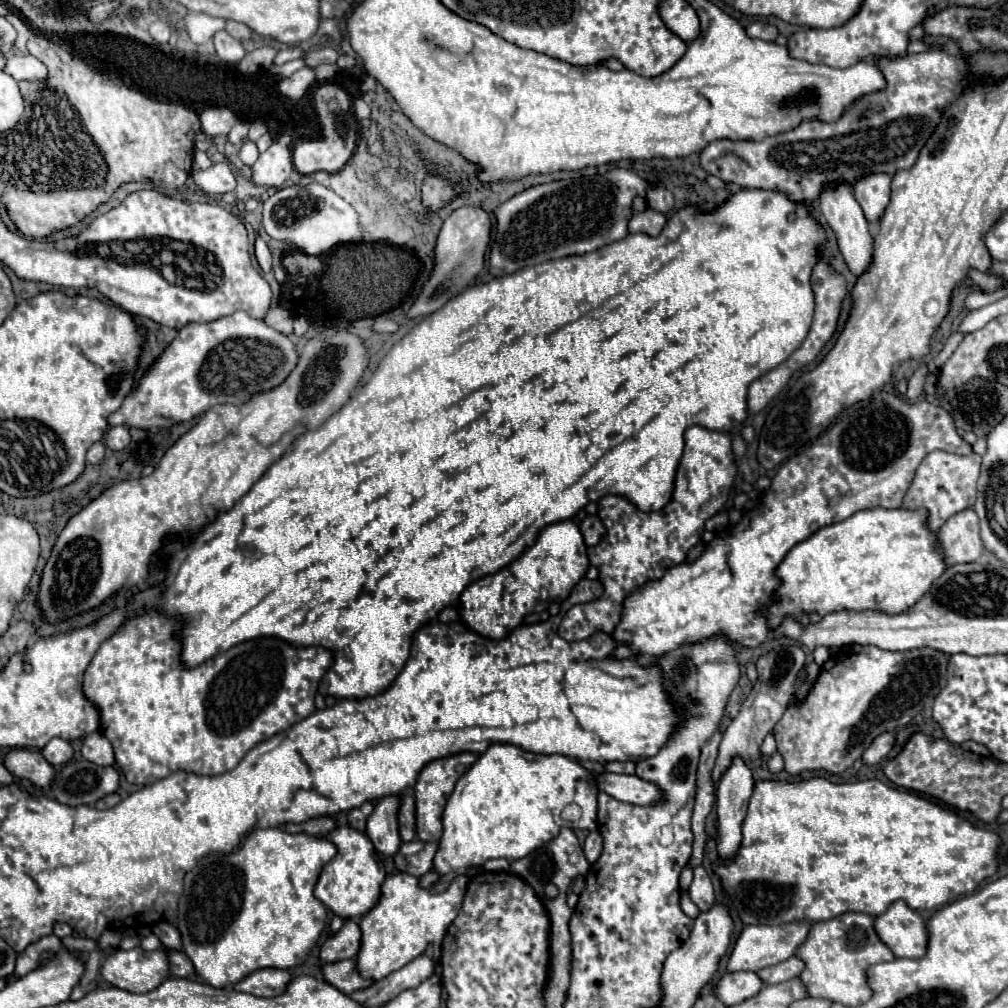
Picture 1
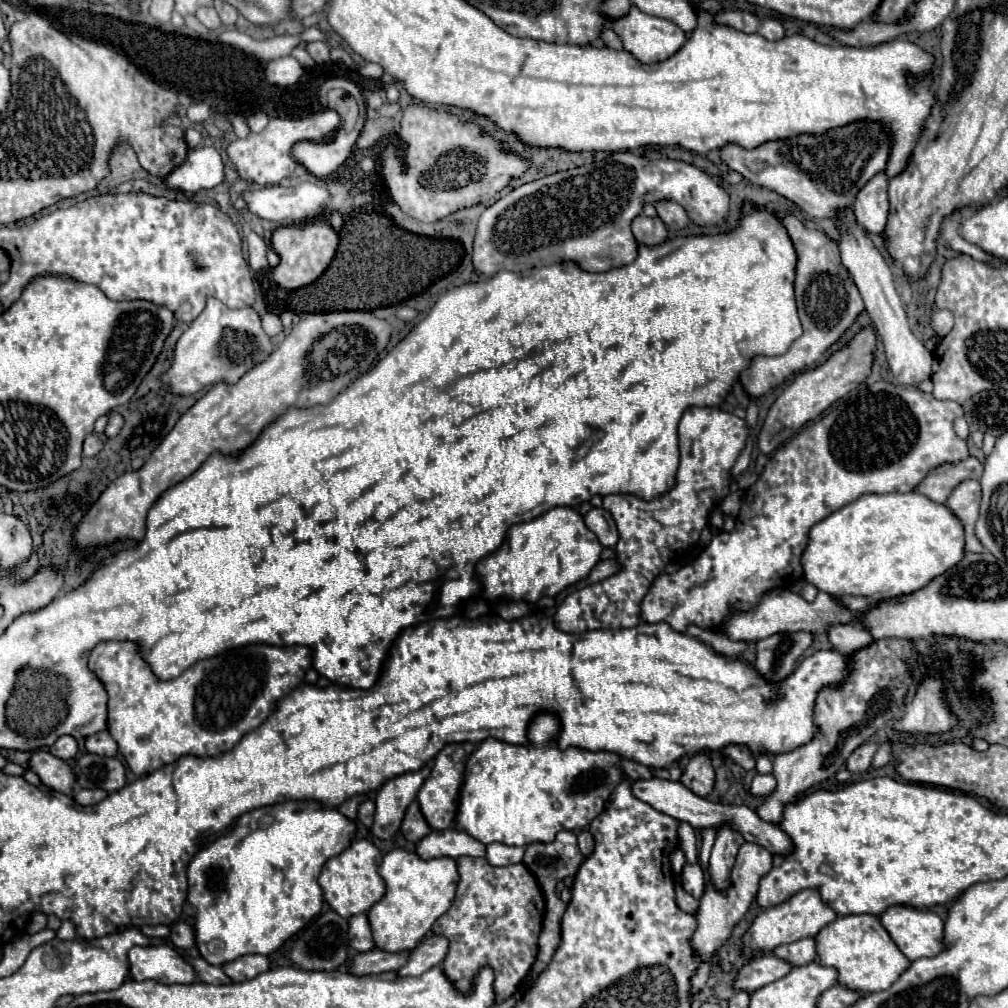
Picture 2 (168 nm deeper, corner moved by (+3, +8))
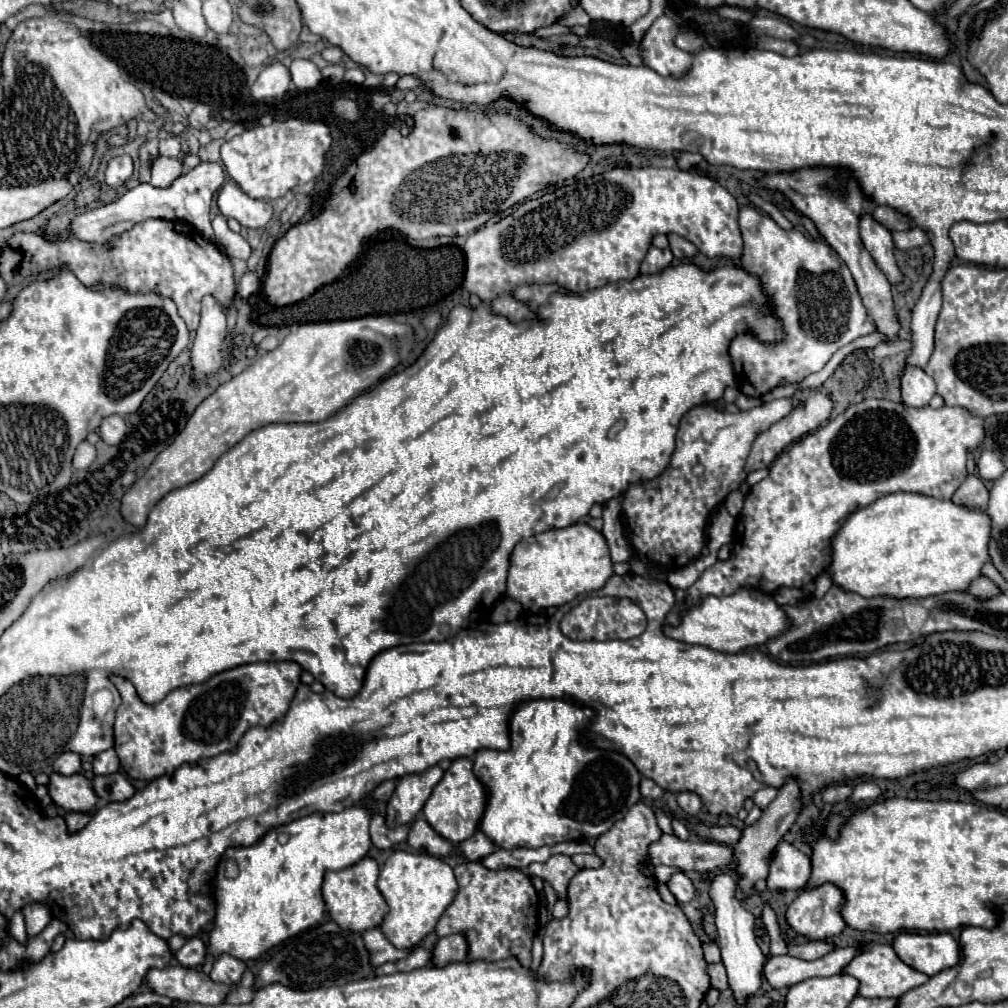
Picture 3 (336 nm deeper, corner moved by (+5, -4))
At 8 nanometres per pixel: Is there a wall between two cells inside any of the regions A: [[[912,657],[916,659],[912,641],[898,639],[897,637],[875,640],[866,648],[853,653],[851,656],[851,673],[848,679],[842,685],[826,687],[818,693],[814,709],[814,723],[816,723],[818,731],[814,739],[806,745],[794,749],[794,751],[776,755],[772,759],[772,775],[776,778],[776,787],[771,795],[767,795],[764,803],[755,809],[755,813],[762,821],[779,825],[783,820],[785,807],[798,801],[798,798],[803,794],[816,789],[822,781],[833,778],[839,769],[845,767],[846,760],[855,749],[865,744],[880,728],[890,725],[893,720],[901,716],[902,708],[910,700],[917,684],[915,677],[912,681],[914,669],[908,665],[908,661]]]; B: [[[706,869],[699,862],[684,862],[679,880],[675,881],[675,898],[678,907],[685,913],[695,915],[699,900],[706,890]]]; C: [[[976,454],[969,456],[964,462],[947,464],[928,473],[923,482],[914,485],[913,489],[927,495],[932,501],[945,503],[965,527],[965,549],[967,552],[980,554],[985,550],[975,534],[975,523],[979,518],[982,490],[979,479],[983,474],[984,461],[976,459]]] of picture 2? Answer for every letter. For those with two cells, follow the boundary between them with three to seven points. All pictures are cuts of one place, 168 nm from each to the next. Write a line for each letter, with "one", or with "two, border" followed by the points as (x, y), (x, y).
A: one
B: two, border (679, 880), (681, 886), (698, 900)
C: two, border (978, 479), (962, 479), (952, 488), (945, 502)

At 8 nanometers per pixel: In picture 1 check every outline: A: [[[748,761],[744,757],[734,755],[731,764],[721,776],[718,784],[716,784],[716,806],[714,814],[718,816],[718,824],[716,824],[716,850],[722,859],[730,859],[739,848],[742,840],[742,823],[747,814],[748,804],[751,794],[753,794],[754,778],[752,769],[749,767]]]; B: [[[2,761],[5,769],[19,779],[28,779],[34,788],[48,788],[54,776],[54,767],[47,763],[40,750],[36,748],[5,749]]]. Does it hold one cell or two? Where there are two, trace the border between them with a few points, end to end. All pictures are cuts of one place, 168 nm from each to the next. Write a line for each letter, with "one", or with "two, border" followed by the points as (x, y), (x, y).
A: one
B: one

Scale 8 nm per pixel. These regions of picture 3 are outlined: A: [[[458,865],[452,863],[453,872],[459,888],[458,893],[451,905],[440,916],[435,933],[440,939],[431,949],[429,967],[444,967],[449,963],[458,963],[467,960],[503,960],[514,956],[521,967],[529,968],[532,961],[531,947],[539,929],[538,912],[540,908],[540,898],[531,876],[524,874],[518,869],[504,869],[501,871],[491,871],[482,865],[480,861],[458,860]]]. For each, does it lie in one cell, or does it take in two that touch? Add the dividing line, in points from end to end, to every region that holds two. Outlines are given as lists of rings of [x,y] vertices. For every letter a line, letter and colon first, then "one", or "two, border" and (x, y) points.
A: two, border (440, 938), (448, 934), (459, 933), (466, 944), (465, 956), (467, 959)

